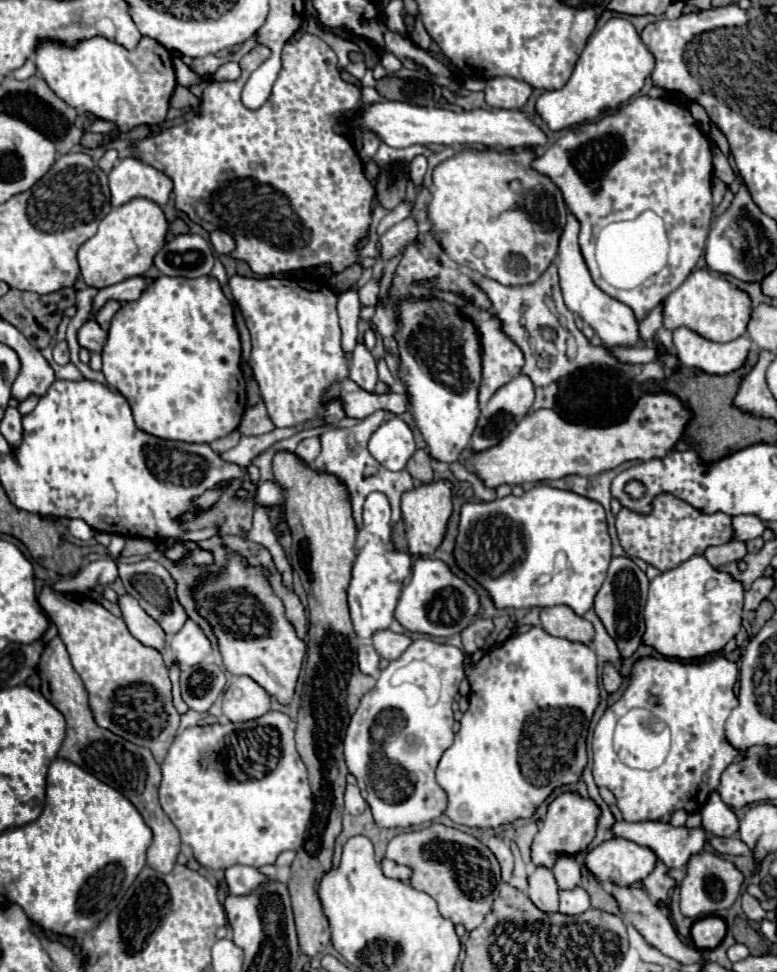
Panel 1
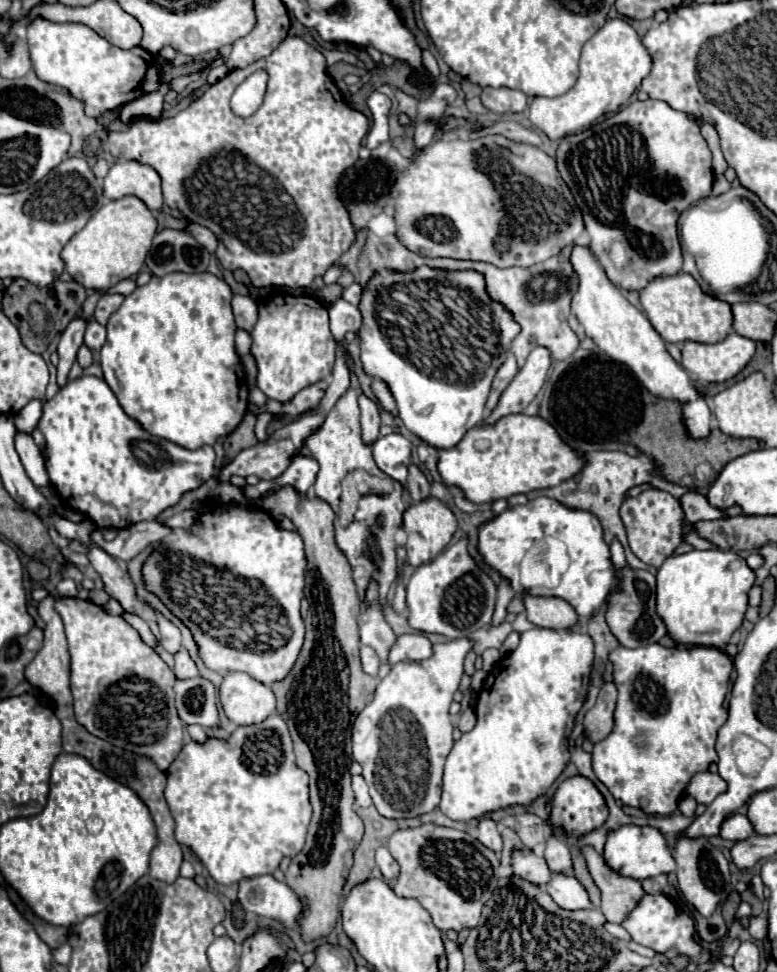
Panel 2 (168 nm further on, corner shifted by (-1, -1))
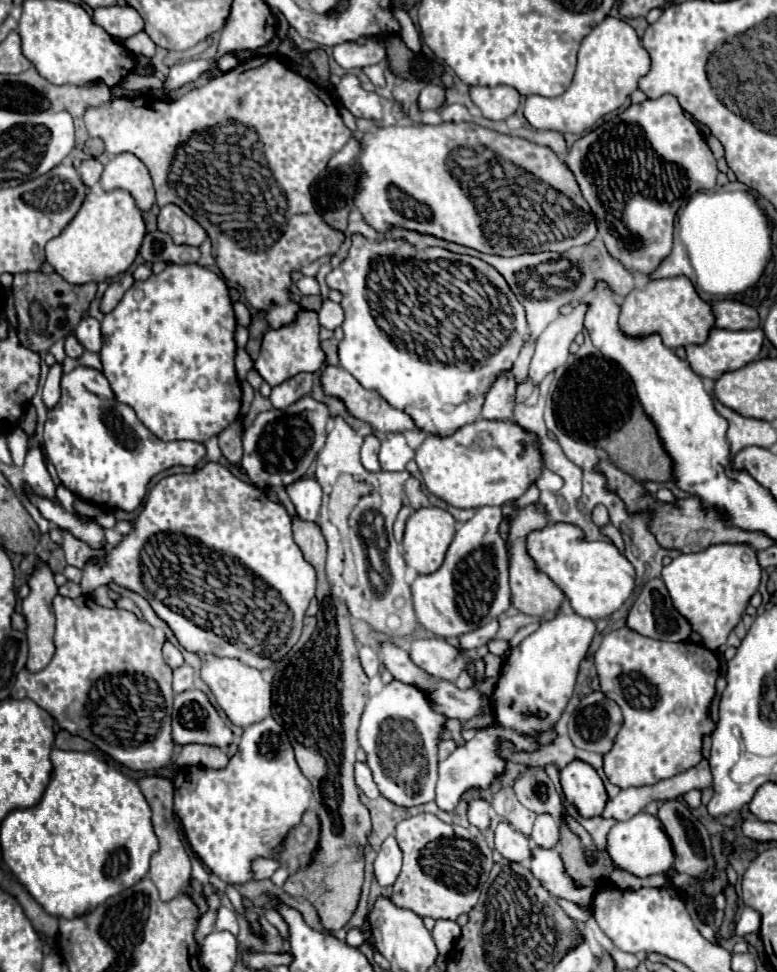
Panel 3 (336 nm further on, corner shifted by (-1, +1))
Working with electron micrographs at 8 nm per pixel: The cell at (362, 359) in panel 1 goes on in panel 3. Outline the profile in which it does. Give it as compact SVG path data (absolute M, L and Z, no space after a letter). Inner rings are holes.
M369 434L363 442L363 448L361 448L361 464L365 470L369 470L369 472L381 470L379 460L377 460L377 452L379 452L379 440L373 434Z

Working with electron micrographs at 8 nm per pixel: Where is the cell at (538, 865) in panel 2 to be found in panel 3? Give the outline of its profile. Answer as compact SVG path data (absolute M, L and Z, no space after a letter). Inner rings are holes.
M505 822L497 824L495 828L495 850L511 862L523 862L531 858L529 838Z

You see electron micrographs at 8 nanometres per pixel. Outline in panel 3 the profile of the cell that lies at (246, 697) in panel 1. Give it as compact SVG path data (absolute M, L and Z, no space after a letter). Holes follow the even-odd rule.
M203 658L201 680L211 688L217 704L223 708L227 718L241 728L247 728L255 722L261 722L269 716L271 710L271 684L267 684L259 670L239 662L239 658Z

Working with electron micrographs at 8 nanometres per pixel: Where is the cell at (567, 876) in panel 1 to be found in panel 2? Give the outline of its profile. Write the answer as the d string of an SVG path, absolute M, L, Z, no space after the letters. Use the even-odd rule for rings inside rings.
M551 834L545 842L545 860L547 860L547 866L549 870L555 874L555 872L571 872L571 854L569 854L569 848L565 844L565 838L557 836L557 834Z

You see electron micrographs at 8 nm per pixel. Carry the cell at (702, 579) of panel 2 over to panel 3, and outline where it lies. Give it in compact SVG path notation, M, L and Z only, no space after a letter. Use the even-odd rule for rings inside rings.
M713 544L695 554L679 554L663 568L663 582L673 606L691 622L693 630L703 638L703 644L709 650L719 650L741 620L749 598L757 592L761 566L757 562L757 550L749 544Z

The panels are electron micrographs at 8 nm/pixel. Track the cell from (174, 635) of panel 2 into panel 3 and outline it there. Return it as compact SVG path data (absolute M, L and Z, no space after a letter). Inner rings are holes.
M165 642L165 646L163 646L163 658L165 658L167 666L171 666L173 670L185 664L185 662L183 662L183 656L181 656L181 652L179 652L179 648L175 648L171 642Z

